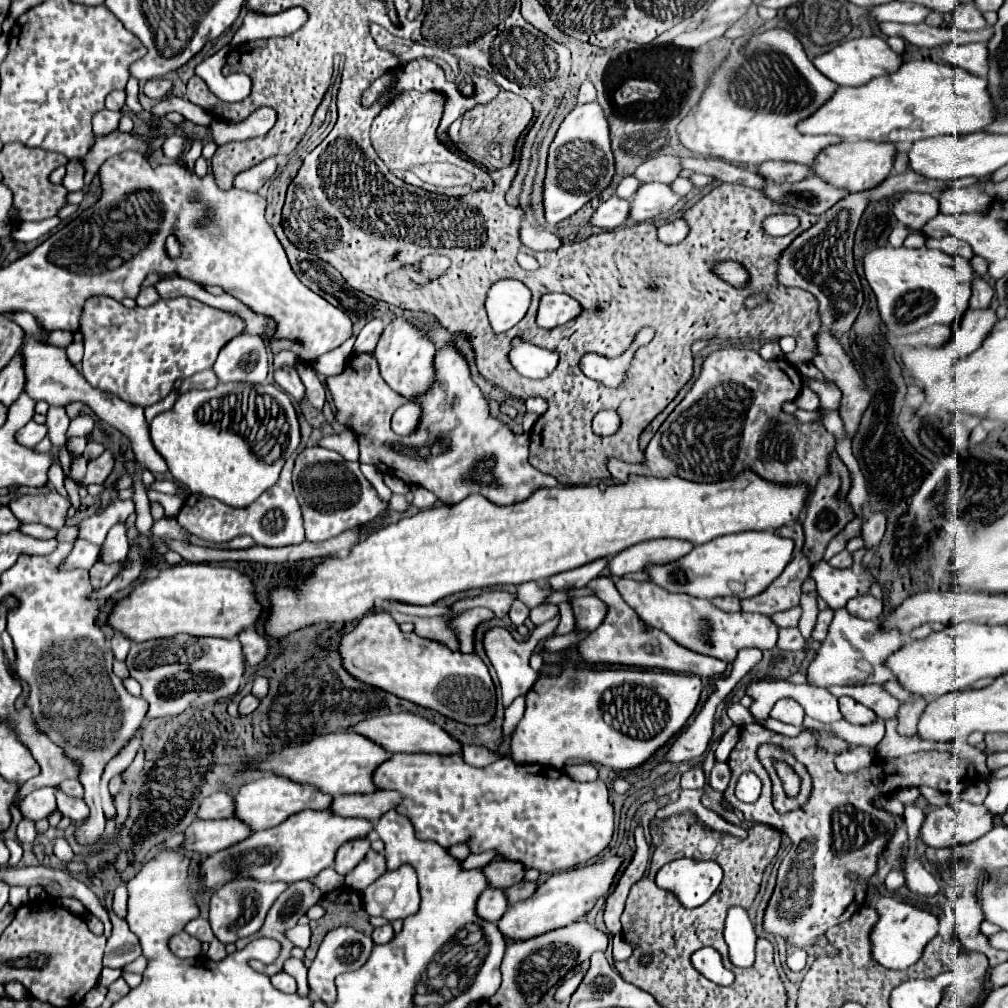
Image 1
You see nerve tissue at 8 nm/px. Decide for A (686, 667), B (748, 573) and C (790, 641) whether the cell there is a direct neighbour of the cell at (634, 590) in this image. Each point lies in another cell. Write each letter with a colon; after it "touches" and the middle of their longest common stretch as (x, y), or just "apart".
A: touches (664, 631)
B: touches (679, 593)
C: touches (778, 637)

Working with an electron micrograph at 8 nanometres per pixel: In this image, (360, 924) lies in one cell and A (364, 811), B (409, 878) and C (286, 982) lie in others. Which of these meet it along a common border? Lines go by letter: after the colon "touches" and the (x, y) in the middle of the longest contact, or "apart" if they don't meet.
A: apart
B: touches (363, 906)
C: apart

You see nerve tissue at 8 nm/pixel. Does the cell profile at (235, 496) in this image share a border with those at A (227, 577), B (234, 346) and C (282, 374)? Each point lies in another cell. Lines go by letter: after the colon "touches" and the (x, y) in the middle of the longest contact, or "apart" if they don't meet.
A: apart
B: touches (241, 381)
C: touches (285, 391)

